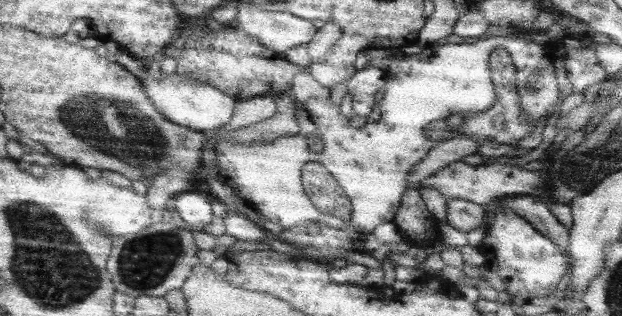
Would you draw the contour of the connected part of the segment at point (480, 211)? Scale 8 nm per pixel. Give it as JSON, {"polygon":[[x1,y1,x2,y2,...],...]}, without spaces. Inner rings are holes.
{"polygon":[[450,200,448,212,450,212,448,224,466,232,466,234,480,226,486,226,486,218,488,218,486,206,474,204,470,200]]}

